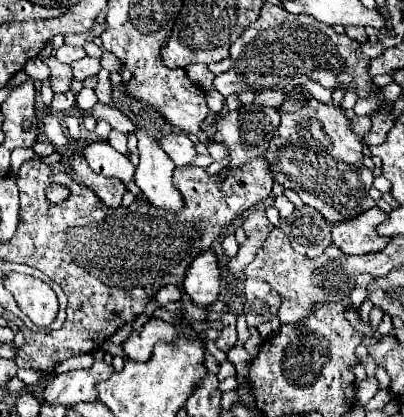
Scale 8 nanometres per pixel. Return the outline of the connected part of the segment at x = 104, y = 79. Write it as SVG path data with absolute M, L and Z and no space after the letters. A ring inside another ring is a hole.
M106 69L98 71L98 85L96 85L98 101L104 105L112 105L112 87L110 87L110 73Z

